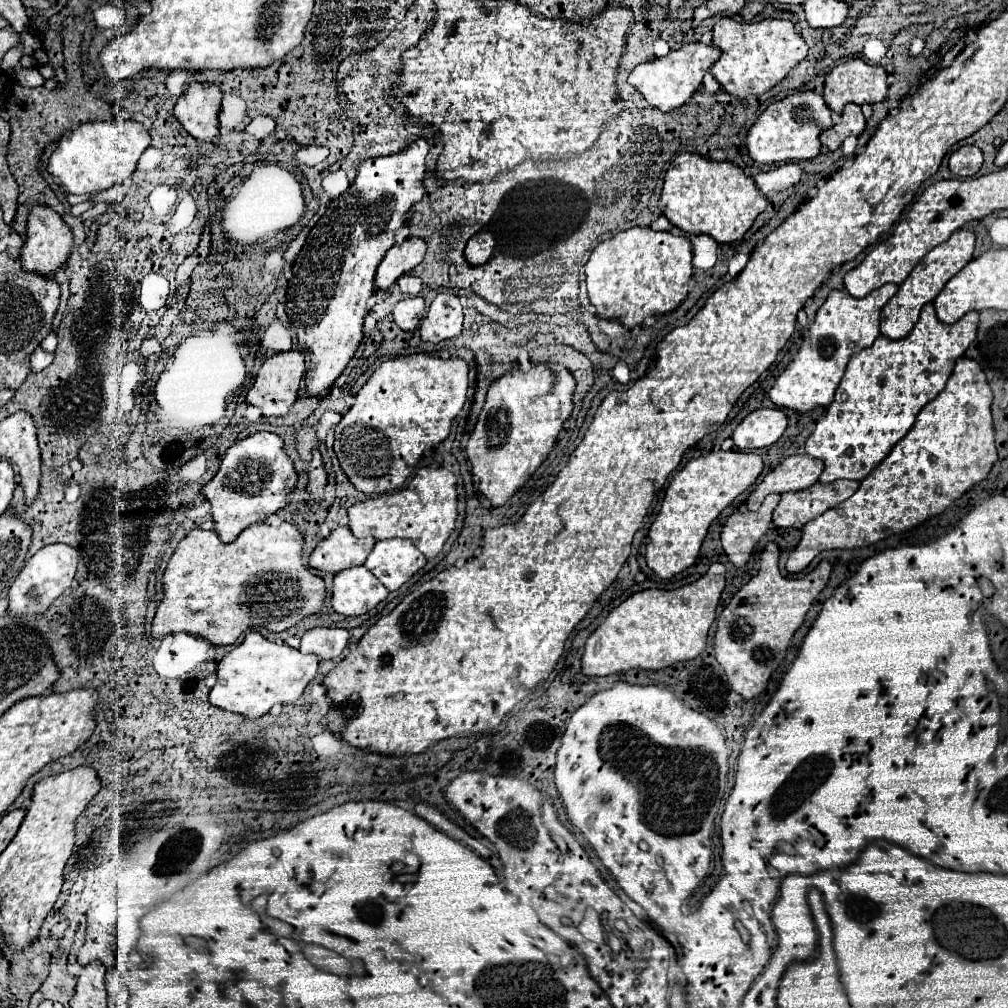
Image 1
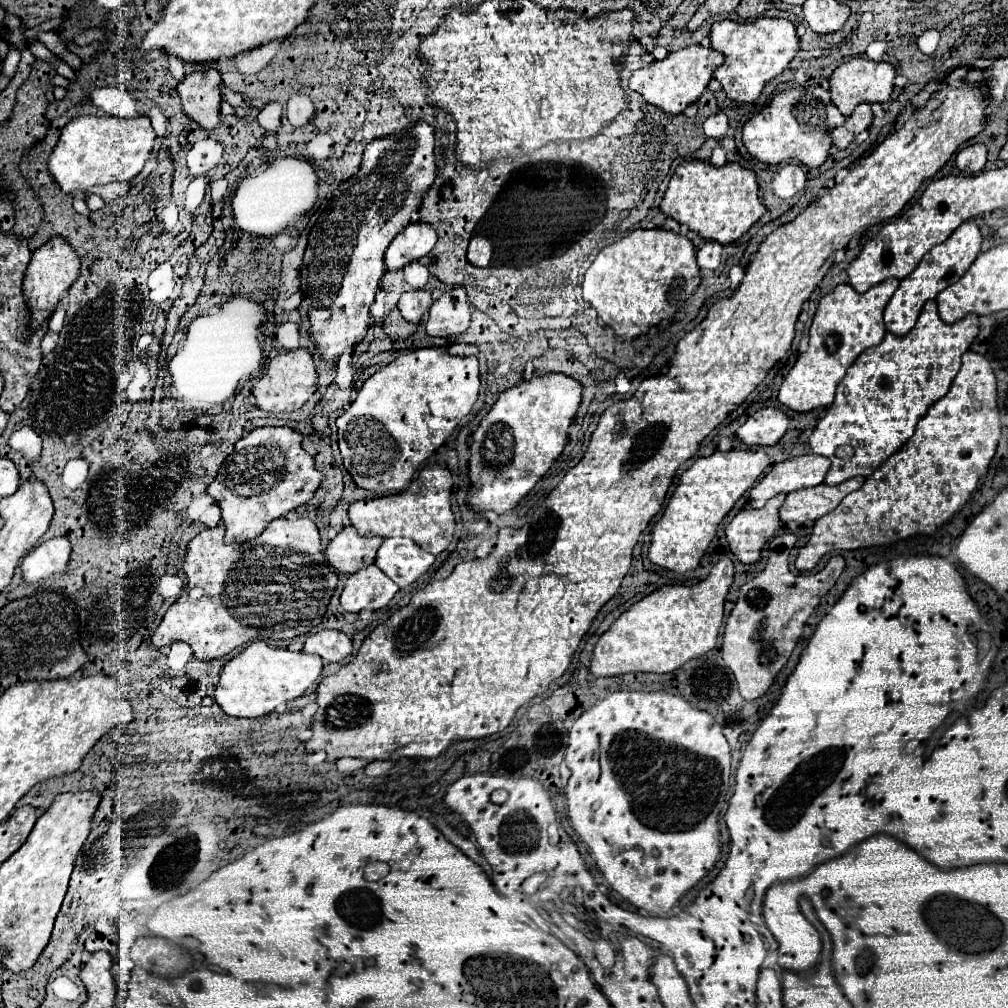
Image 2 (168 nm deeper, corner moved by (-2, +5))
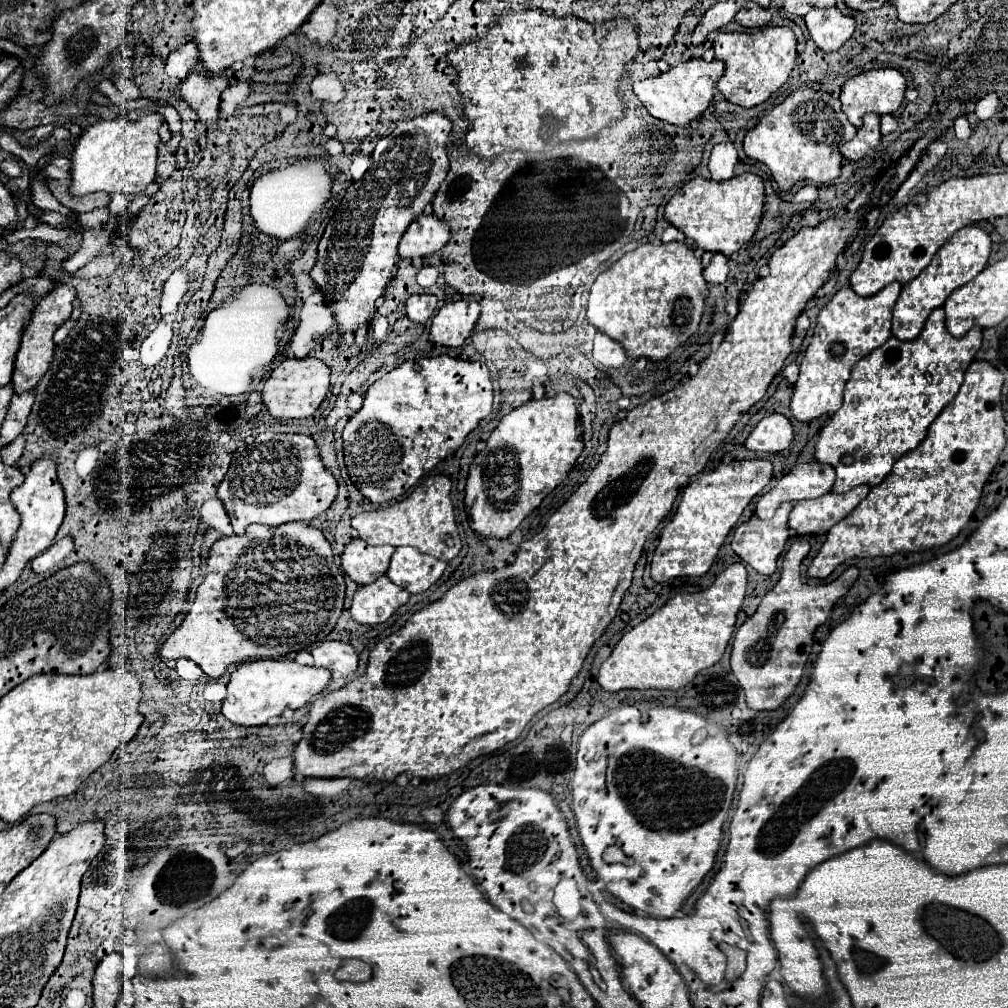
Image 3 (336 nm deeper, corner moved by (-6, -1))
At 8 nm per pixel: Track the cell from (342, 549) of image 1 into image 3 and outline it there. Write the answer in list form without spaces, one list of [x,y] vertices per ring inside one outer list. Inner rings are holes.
[[[352,539],[352,543],[348,543],[346,551],[342,553],[342,569],[354,583],[368,585],[388,571],[392,553],[392,545],[374,547],[362,539]]]

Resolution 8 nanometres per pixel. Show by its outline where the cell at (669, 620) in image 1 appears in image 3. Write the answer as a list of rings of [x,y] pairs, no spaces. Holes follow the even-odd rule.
[[[742,563],[730,565],[706,591],[676,595],[618,641],[612,655],[600,667],[598,683],[610,693],[622,689],[678,691],[686,687],[702,669],[708,669],[722,659],[744,595],[746,569]]]

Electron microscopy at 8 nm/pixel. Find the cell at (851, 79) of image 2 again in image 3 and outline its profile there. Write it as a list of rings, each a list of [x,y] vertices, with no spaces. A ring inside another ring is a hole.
[[[874,69],[868,73],[860,73],[852,79],[848,79],[842,87],[842,111],[846,113],[848,121],[854,127],[862,125],[862,117],[866,113],[876,113],[876,115],[886,115],[886,113],[896,113],[904,101],[904,91],[906,91],[906,79],[898,69]]]

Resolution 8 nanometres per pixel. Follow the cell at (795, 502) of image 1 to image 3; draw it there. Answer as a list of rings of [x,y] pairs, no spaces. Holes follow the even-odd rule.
[[[860,485],[844,495],[828,493],[816,499],[794,503],[788,525],[796,535],[814,535],[820,531],[826,533],[832,525],[852,513],[858,503],[868,495],[868,491],[868,485]]]

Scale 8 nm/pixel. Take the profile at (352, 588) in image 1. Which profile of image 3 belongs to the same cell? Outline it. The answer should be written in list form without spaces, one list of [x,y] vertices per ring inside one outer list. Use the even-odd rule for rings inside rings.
[[[386,575],[376,579],[372,585],[358,587],[352,601],[352,619],[362,625],[380,625],[396,613],[398,607],[406,605],[410,593],[394,585]]]

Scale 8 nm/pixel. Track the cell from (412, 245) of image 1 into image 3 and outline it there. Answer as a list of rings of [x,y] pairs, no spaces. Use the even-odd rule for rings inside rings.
[[[436,215],[416,217],[400,241],[400,257],[428,257],[450,241],[450,227]]]

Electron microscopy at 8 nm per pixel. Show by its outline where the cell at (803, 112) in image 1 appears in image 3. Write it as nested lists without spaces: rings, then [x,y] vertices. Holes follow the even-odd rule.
[[[798,89],[790,93],[780,105],[766,113],[760,123],[744,137],[744,153],[750,159],[764,163],[782,191],[790,191],[798,181],[830,183],[840,175],[842,153],[840,145],[848,143],[856,135],[856,127],[850,125],[840,109],[840,101],[828,93],[814,89]]]

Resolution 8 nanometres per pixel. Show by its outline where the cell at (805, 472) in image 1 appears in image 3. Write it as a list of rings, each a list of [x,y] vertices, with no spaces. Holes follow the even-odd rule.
[[[818,461],[796,465],[786,475],[782,475],[768,493],[764,493],[758,499],[756,517],[772,519],[774,511],[784,501],[800,501],[800,499],[820,497],[832,489],[834,479],[836,479],[836,473],[834,473],[832,465],[820,465]]]

